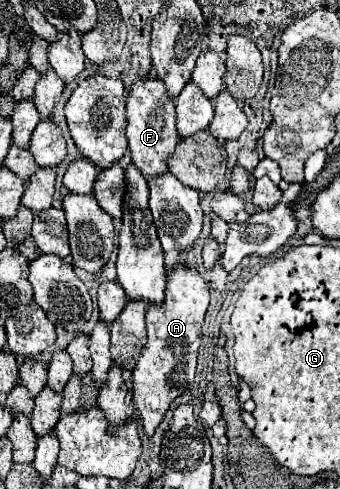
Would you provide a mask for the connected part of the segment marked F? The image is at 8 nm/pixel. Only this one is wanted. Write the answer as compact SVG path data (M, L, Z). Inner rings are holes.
M142 79L134 85L132 91L126 93L126 137L128 149L132 155L132 163L140 169L140 173L150 181L168 171L168 157L174 153L178 143L176 131L176 113L174 101L166 95L164 83L158 79Z

